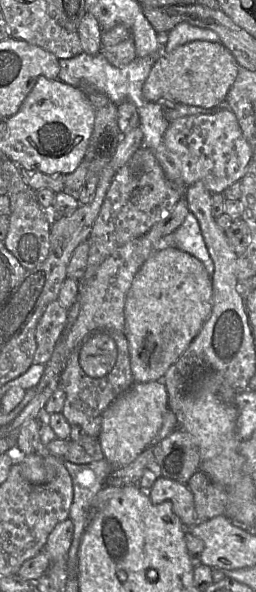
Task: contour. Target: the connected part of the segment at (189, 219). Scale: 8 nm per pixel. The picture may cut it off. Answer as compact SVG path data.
M188 213L183 223L173 232L175 247L191 254L202 262L208 275L214 273L214 263L205 244L200 225L193 213Z

